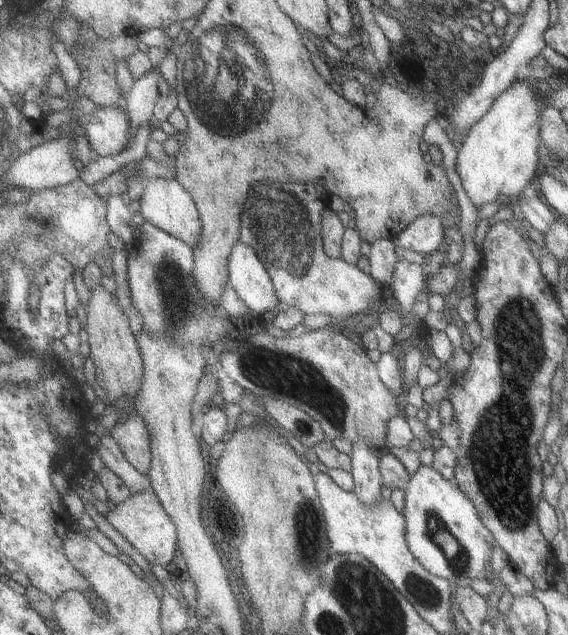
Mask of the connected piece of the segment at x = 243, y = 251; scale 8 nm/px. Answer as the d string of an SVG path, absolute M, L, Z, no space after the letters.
M238 242L229 256L229 286L249 311L269 314L279 300L262 263L255 250Z

